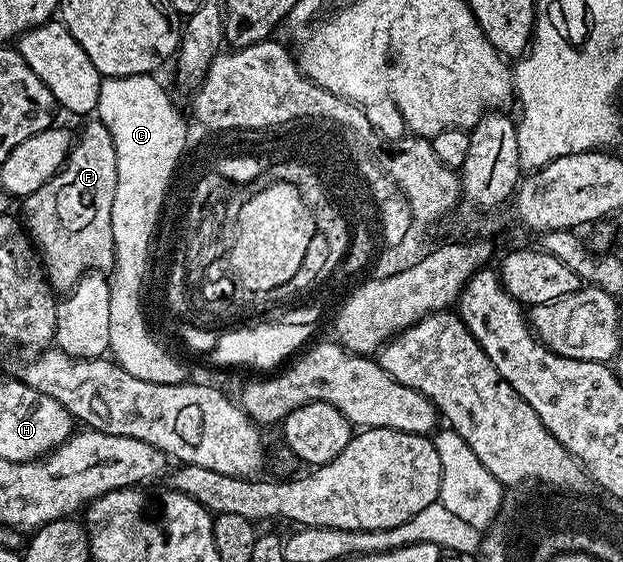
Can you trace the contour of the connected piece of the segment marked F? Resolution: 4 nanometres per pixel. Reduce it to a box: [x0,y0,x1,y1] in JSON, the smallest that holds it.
[21,120,116,291]

